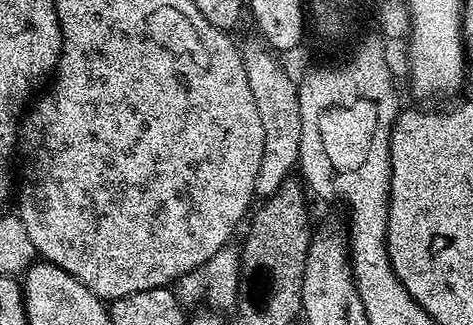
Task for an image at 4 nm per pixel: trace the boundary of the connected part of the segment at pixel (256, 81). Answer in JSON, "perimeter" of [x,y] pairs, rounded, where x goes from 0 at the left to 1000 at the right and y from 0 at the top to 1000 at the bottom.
{"perimeter":[[[545,123],[514,132],[510,160],[518,194],[520,243],[526,246],[529,280],[543,317],[543,348],[552,360],[552,391],[560,394],[560,455],[554,465],[552,517],[545,529],[539,591],[560,606],[579,591],[630,511],[636,378],[630,258],[615,243],[586,194],[581,172]]]}

